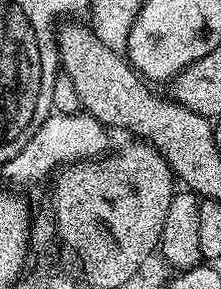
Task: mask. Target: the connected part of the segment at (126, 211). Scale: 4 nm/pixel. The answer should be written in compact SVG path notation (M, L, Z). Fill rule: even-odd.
M130 143L134 144L126 144L119 152L111 151L93 162L67 167L57 177L52 216L55 221L66 220L66 224L94 224L98 220L98 228L114 236L118 252L138 260L138 256L152 250L155 237L162 237L164 218L168 218L168 206L176 191L176 177L152 144ZM86 208L94 208L94 212L86 212Z

